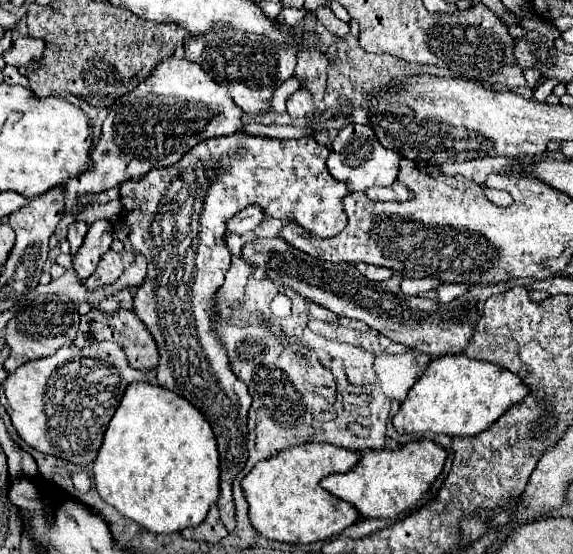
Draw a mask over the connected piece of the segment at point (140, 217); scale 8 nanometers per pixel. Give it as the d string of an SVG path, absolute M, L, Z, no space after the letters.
M236 132L232 136L216 136L202 140L200 144L196 144L196 148L186 152L180 162L166 168L152 168L138 182L130 180L124 182L120 188L122 220L132 228L128 238L132 242L134 252L144 254L148 260L148 276L140 290L134 294L134 312L156 338L160 350L160 364L156 368L158 384L194 404L214 428L222 466L220 498L216 506L220 510L220 520L228 528L228 532L236 528L232 482L248 460L246 414L252 404L252 396L248 394L248 388L230 370L228 356L222 344L216 340L216 336L212 336L212 298L216 290L224 284L224 276L230 268L230 252L224 242L226 222L246 206L258 204L268 216L290 220L316 238L332 238L340 234L342 228L346 228L348 224L348 218L340 204L348 190L340 182L330 182L326 168L328 152L330 148L318 144L314 138L278 140Z

